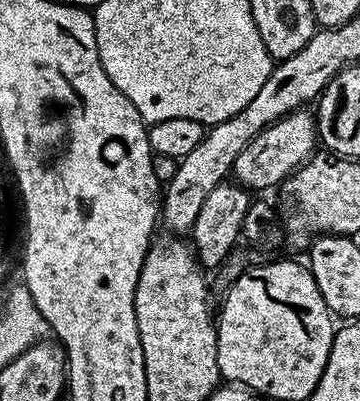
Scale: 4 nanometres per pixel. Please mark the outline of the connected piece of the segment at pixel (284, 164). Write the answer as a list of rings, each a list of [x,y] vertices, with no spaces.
[[[296,111],[274,121],[269,127],[260,131],[237,155],[231,173],[234,180],[248,191],[255,189],[271,189],[282,186],[284,179],[290,177],[295,170],[300,169],[310,159],[317,149],[317,130],[315,118],[310,112]]]

